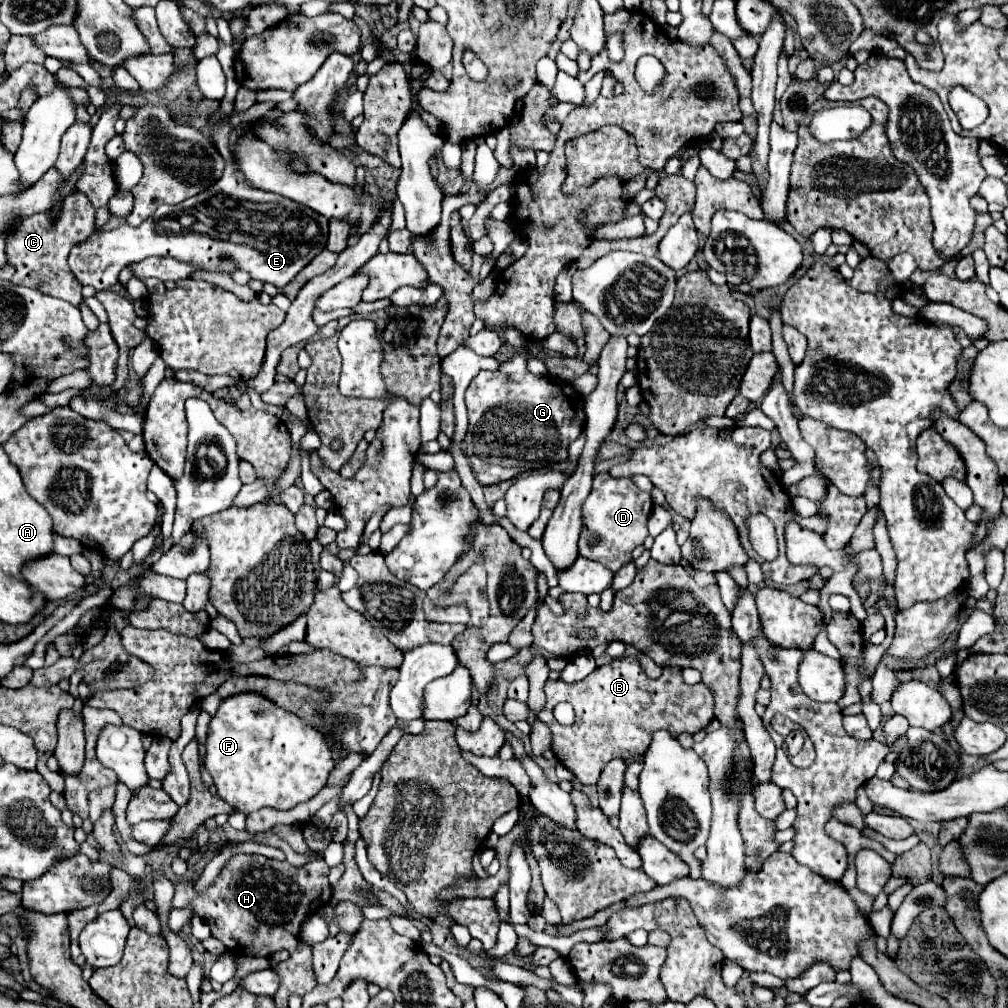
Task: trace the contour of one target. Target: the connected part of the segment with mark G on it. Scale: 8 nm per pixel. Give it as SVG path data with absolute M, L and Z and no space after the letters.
M514 356L510 358L508 362L504 362L498 370L490 372L490 370L482 370L468 386L466 390L466 406L468 406L468 418L470 418L470 426L468 426L468 432L466 432L466 438L464 438L464 452L470 460L470 466L476 474L476 480L480 484L498 484L498 482L504 482L504 480L510 480L522 472L528 472L528 470L540 470L540 468L546 468L554 462L562 462L568 458L568 446L572 440L578 438L578 434L582 432L584 428L584 422L586 422L586 416L584 416L584 410L582 410L582 404L584 404L584 398L582 394L578 394L568 382L560 382L556 378L536 378L528 368L526 368L526 360L522 356Z

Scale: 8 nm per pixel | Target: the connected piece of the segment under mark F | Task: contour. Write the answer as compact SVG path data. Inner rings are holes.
M240 692L238 696L228 696L222 700L216 716L212 718L208 726L204 764L214 778L220 798L248 816L264 806L290 810L300 802L308 802L326 784L328 774L334 768L334 758L320 730L306 724L294 712L288 712L276 706L272 700L266 700L266 696L258 696L258 692Z

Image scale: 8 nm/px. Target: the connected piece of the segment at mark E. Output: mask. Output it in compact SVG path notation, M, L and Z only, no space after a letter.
M226 160L226 170L222 178L208 190L192 198L186 198L182 204L158 206L154 216L150 216L150 220L142 222L138 228L122 224L120 228L110 232L94 232L86 242L72 246L68 264L80 284L84 286L90 284L96 290L108 290L118 282L118 274L126 264L140 262L150 256L170 256L174 260L198 264L198 268L206 272L218 272L218 264L222 264L222 260L234 260L234 266L238 270L248 272L252 280L270 282L278 290L282 290L306 264L310 264L310 260L316 254L320 254L326 248L326 236L328 236L328 218L310 210L308 206L296 204L290 198L250 186L244 174L234 168L232 160Z

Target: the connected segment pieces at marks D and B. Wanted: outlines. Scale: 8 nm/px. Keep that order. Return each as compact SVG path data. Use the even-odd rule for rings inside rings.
M608 472L596 474L592 492L588 494L582 506L584 528L578 540L580 554L604 564L612 572L618 572L624 562L632 560L632 550L646 540L646 522L652 512L652 506L654 502L650 494L642 492L632 478L612 478Z
M636 658L612 660L574 684L548 680L544 692L548 708L538 718L552 730L552 752L582 784L596 784L602 768L612 758L636 758L644 754L650 734L656 730L666 728L672 736L682 732L696 734L714 718L714 700L706 684L684 684L680 668L672 666L664 666L662 676L650 680ZM562 700L574 706L576 720L572 726L560 726L552 716L554 706Z

